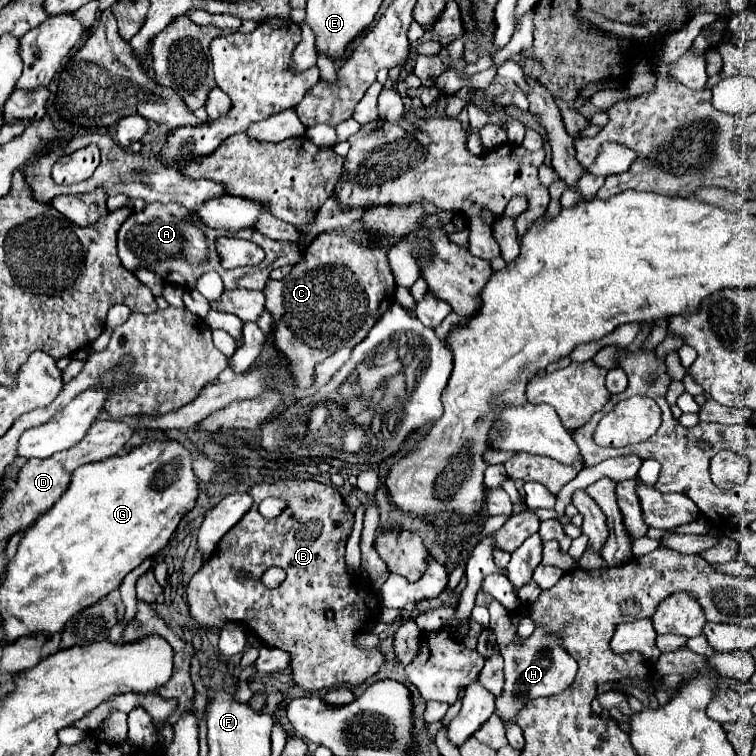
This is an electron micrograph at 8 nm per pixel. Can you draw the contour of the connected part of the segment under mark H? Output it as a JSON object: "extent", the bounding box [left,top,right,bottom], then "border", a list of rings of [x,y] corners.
{"extent":[490,600,578,722],"border":[[[494,600],[490,606],[490,628],[496,634],[496,642],[500,646],[500,654],[504,656],[504,690],[500,698],[496,700],[496,714],[500,720],[516,722],[518,712],[526,706],[528,700],[540,698],[546,694],[560,694],[564,692],[576,678],[578,662],[562,648],[562,638],[558,634],[552,634],[544,630],[544,626],[536,626],[534,634],[524,638],[519,644],[517,628],[512,625],[512,615],[498,600]]]}

